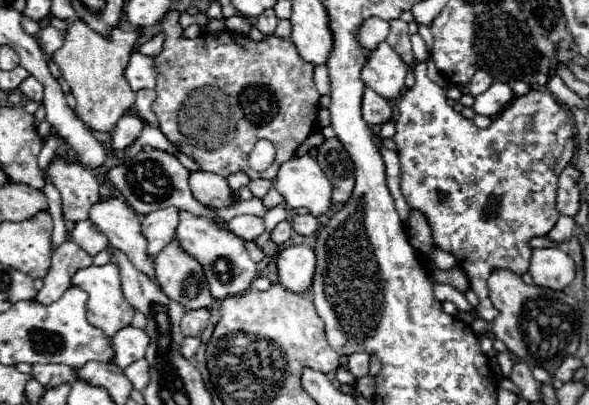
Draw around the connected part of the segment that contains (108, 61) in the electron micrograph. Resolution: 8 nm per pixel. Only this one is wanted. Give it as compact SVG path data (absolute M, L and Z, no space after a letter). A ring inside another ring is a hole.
M76 19L66 29L64 45L52 55L52 61L60 67L62 77L76 97L78 117L90 129L112 131L118 119L126 113L126 109L134 105L136 93L128 87L124 79L124 69L138 37L140 35L136 31L124 31L120 27L112 27L108 35L100 35L90 29L82 19Z

